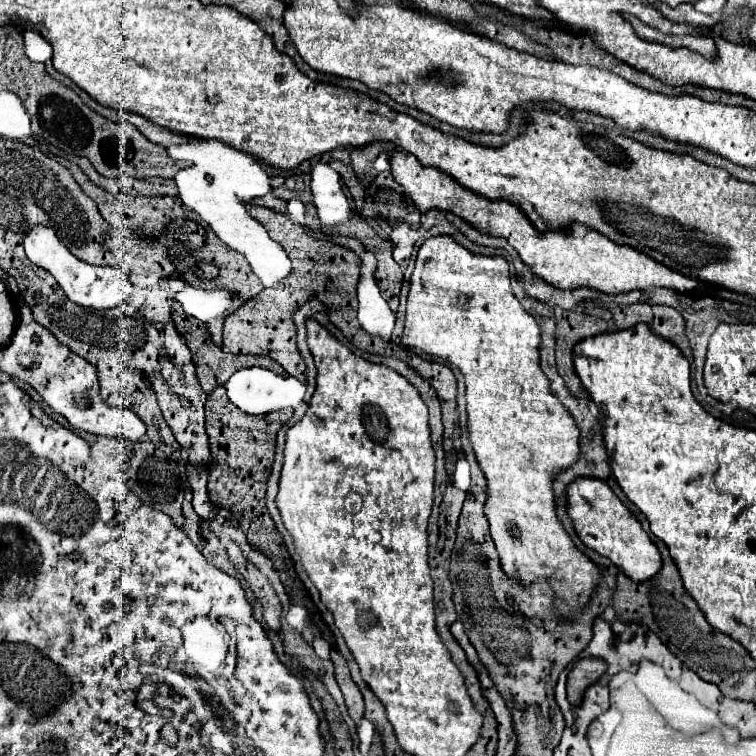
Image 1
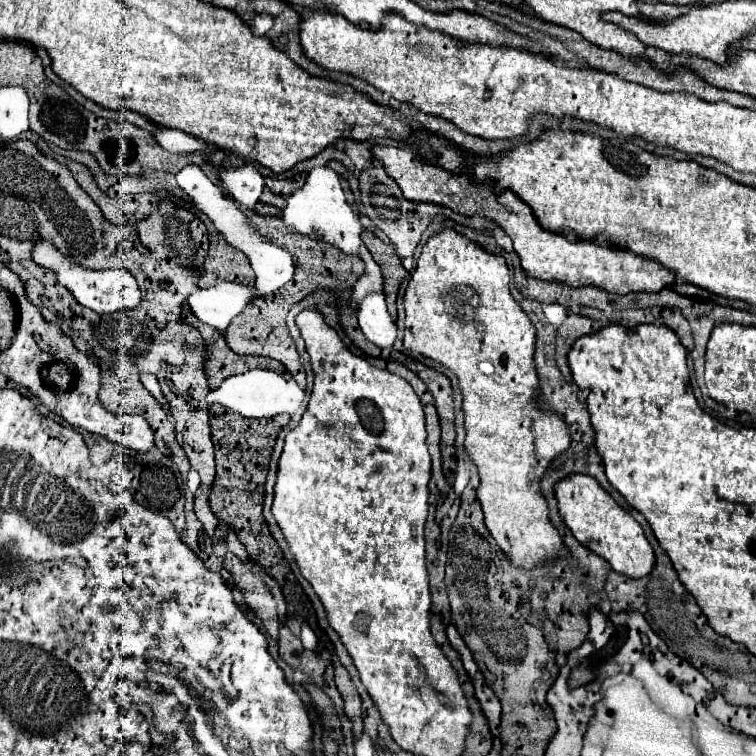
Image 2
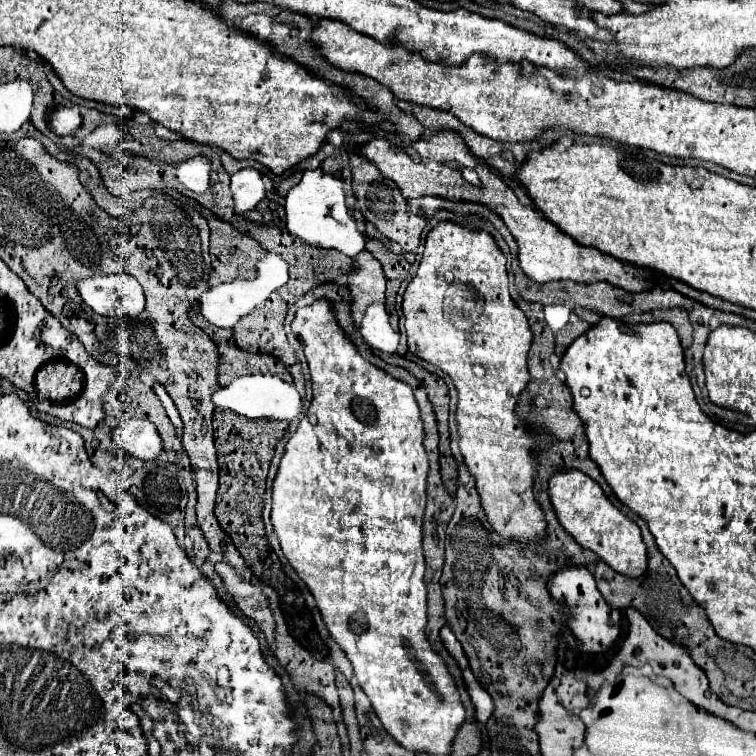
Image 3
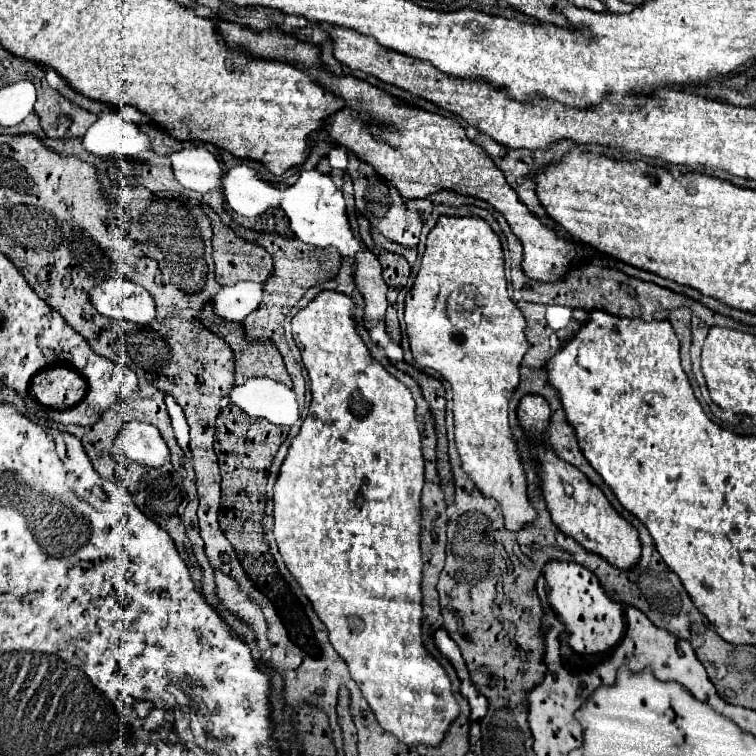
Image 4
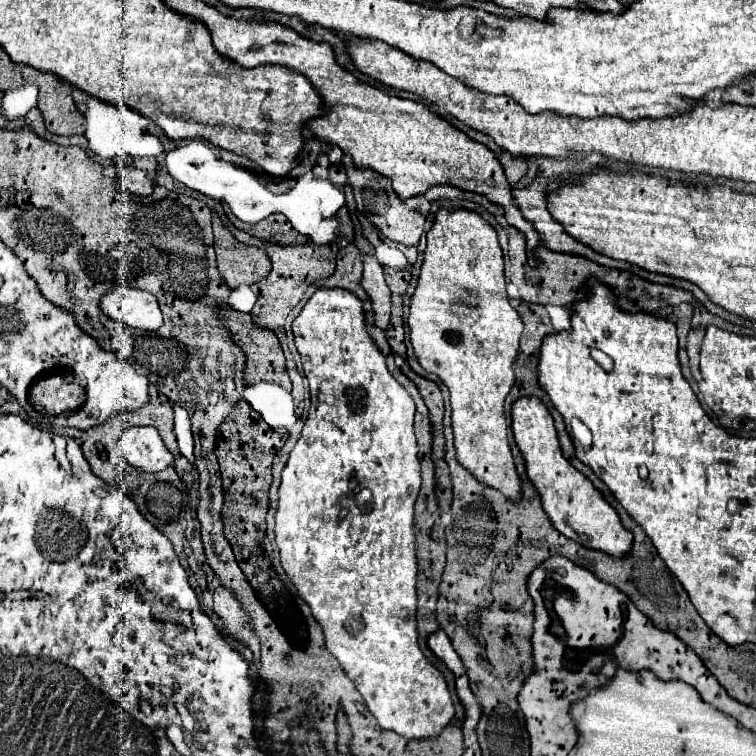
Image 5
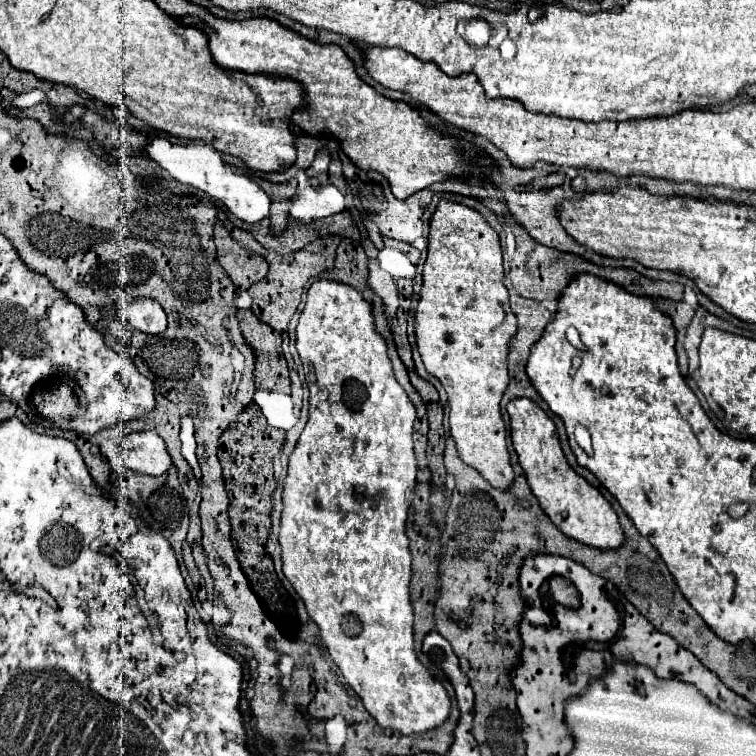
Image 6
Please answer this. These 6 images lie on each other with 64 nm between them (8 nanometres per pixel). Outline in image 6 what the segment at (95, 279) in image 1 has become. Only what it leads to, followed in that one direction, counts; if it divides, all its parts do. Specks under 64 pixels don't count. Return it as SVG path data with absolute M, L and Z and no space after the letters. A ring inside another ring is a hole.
M118 298L114 303L115 316L118 312L132 328L146 332L146 334L160 334L162 330L166 330L166 314L156 300L132 298L128 300L128 306L124 308L122 308L122 301Z

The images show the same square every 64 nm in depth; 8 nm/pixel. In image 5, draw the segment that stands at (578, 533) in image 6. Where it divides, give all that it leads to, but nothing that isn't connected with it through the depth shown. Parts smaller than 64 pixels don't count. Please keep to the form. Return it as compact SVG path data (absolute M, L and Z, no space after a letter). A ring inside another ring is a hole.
M524 396L514 402L512 430L518 448L526 460L528 478L536 484L538 494L542 496L544 510L550 516L552 524L558 528L558 532L576 540L584 548L600 550L612 558L626 558L632 550L632 532L624 528L616 510L604 500L604 496L594 488L594 484L562 456L554 420L540 398Z

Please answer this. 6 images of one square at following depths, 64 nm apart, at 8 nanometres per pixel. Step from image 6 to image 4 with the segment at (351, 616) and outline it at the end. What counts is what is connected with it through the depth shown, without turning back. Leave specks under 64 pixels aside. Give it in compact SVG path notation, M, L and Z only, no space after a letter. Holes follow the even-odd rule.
M322 292L318 294L304 310L300 310L292 318L292 336L302 352L302 362L310 376L310 390L312 390L312 404L308 418L302 422L300 432L292 440L288 448L288 456L282 462L276 486L274 486L274 536L280 548L280 554L292 572L292 576L302 586L304 594L310 598L318 618L326 624L328 636L336 652L346 660L350 674L358 688L362 690L364 698L368 700L372 712L376 714L380 726L386 732L392 732L400 742L408 746L440 746L450 724L460 716L460 706L452 694L452 684L444 668L434 662L434 658L428 654L422 642L422 554L420 554L420 494L424 486L424 458L422 458L422 446L420 446L420 426L416 422L416 404L410 394L410 390L396 380L392 374L388 374L382 364L378 364L362 338L358 336L354 328L354 320L350 316L352 310L352 298L338 294L338 292Z

